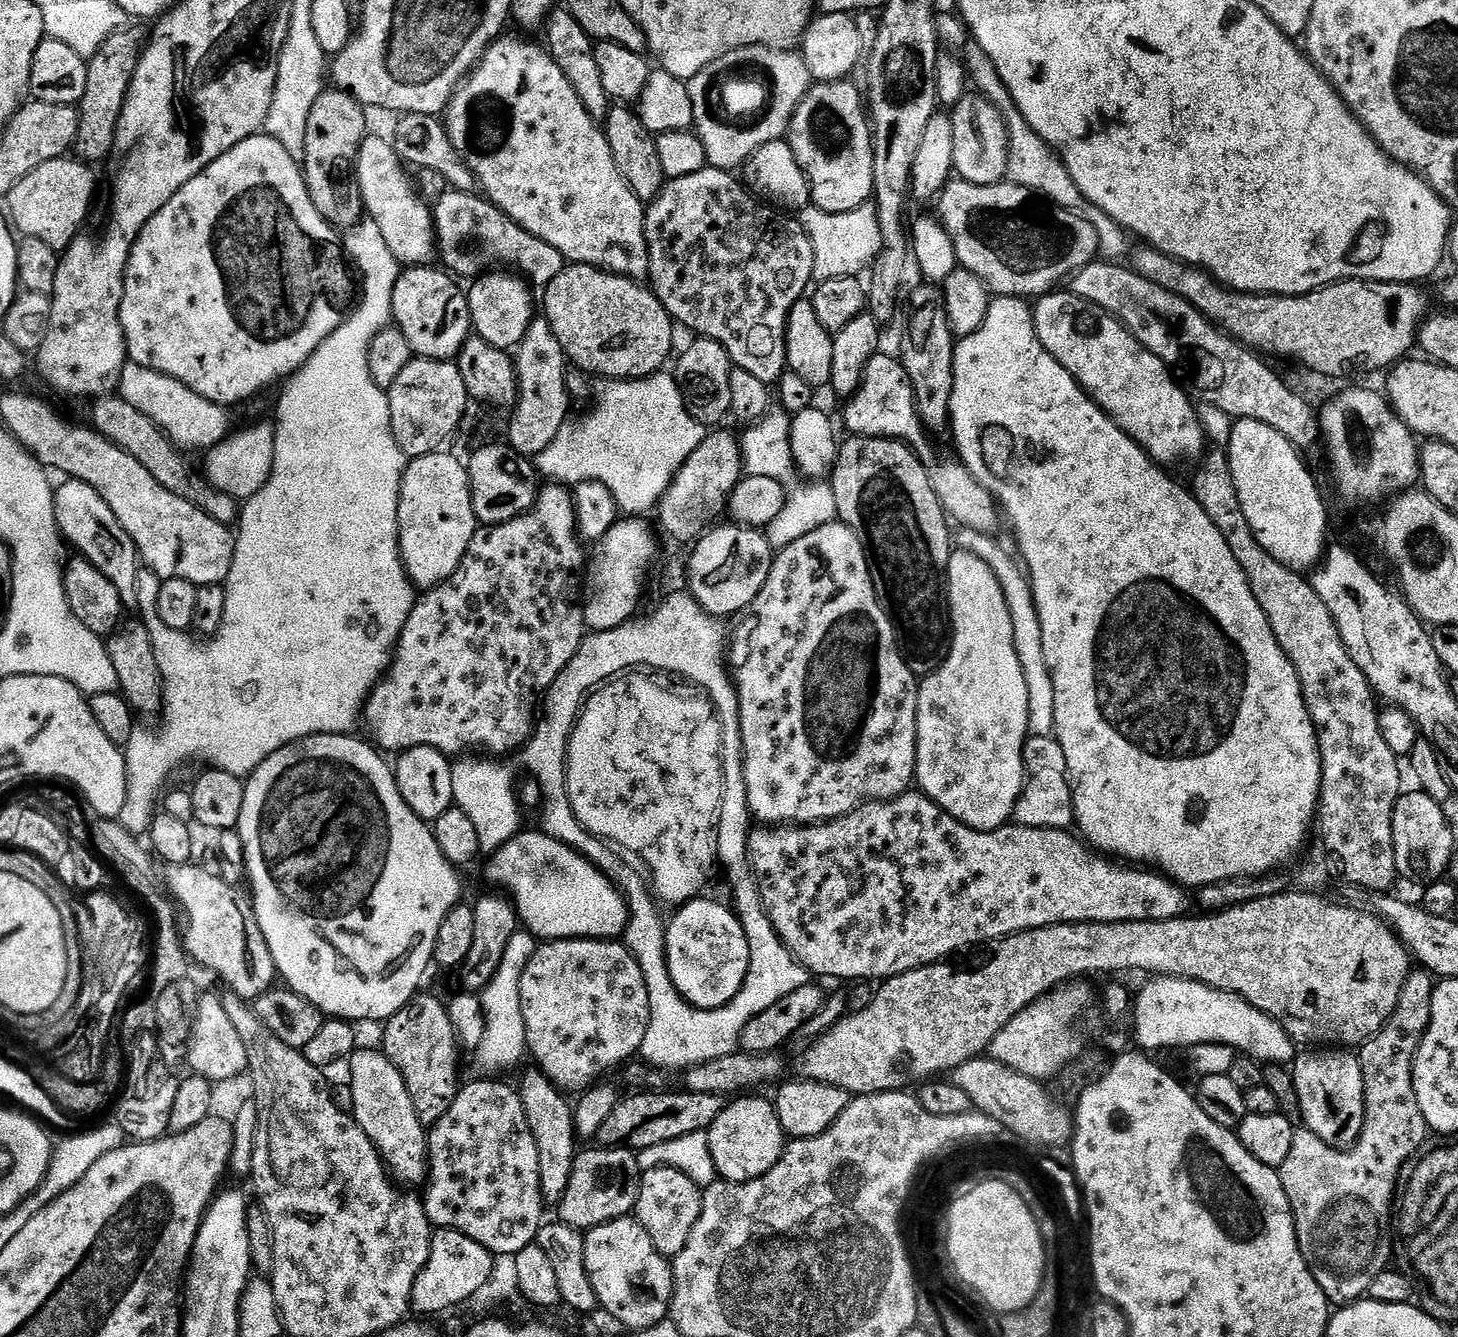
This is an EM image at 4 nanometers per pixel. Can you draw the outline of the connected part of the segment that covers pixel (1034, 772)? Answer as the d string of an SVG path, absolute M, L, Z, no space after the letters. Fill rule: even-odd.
M1033 735L1024 745L1024 767L1026 779L1024 793L1016 804L1014 820L1022 828L1062 828L1071 829L1076 811L1072 805L1072 781L1068 774L1068 766L1060 752L1060 741L1048 736ZM1054 752L1056 756L1048 756Z

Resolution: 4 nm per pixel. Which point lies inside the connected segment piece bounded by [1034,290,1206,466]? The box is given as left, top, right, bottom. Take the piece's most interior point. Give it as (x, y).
(1130, 383)

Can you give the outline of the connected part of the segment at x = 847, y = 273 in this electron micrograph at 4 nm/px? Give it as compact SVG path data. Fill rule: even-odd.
M874 202L859 207L858 210L838 213L822 213L813 209L812 217L806 220L817 242L815 274L813 279L838 280L840 278L857 277L867 266L871 267L882 252L883 238L878 220L878 208Z

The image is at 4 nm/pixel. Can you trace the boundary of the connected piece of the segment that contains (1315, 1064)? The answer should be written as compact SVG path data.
M1348 1050L1329 1053L1329 1056L1301 1055L1291 1075L1297 1088L1298 1112L1301 1117L1304 1115L1303 1127L1332 1148L1347 1150L1364 1129L1364 1071L1359 1055Z

